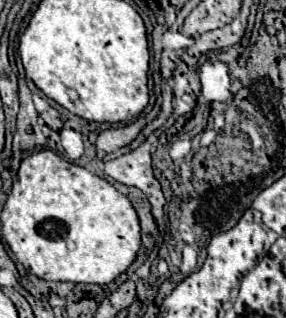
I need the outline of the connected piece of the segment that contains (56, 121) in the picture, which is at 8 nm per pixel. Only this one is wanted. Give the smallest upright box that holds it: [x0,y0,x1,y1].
[40,107,62,131]

